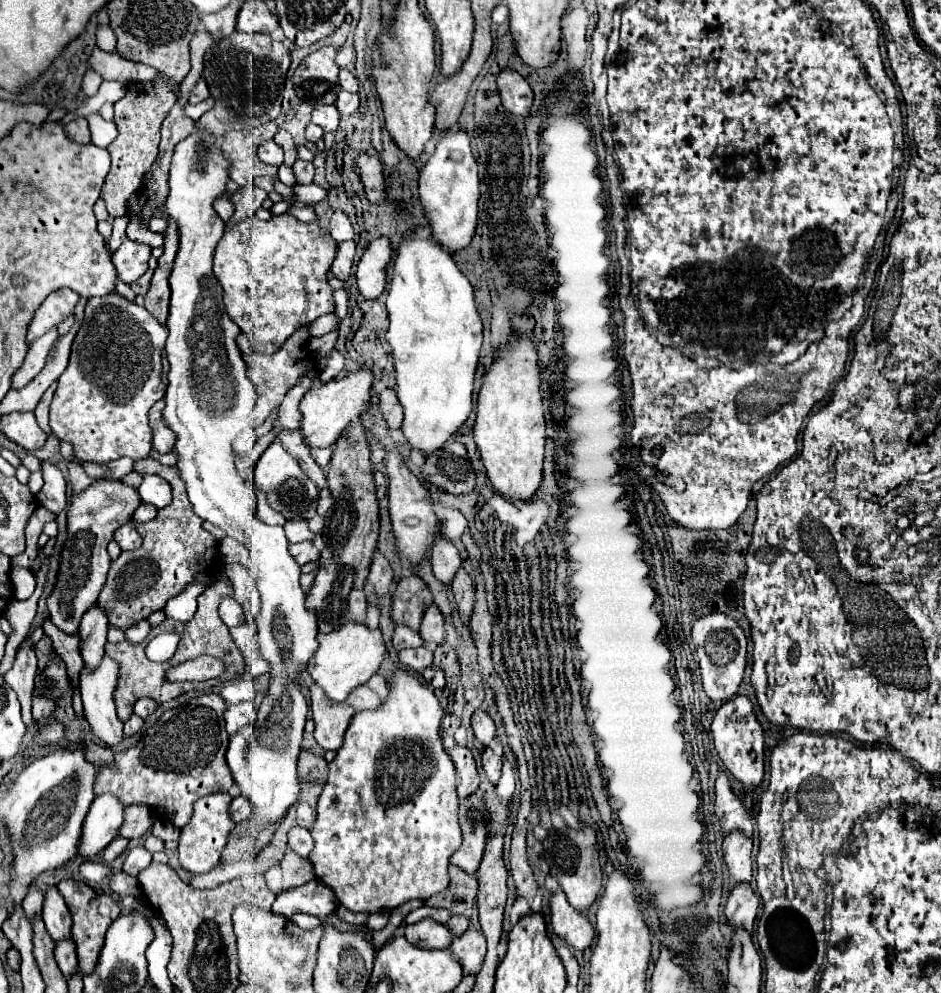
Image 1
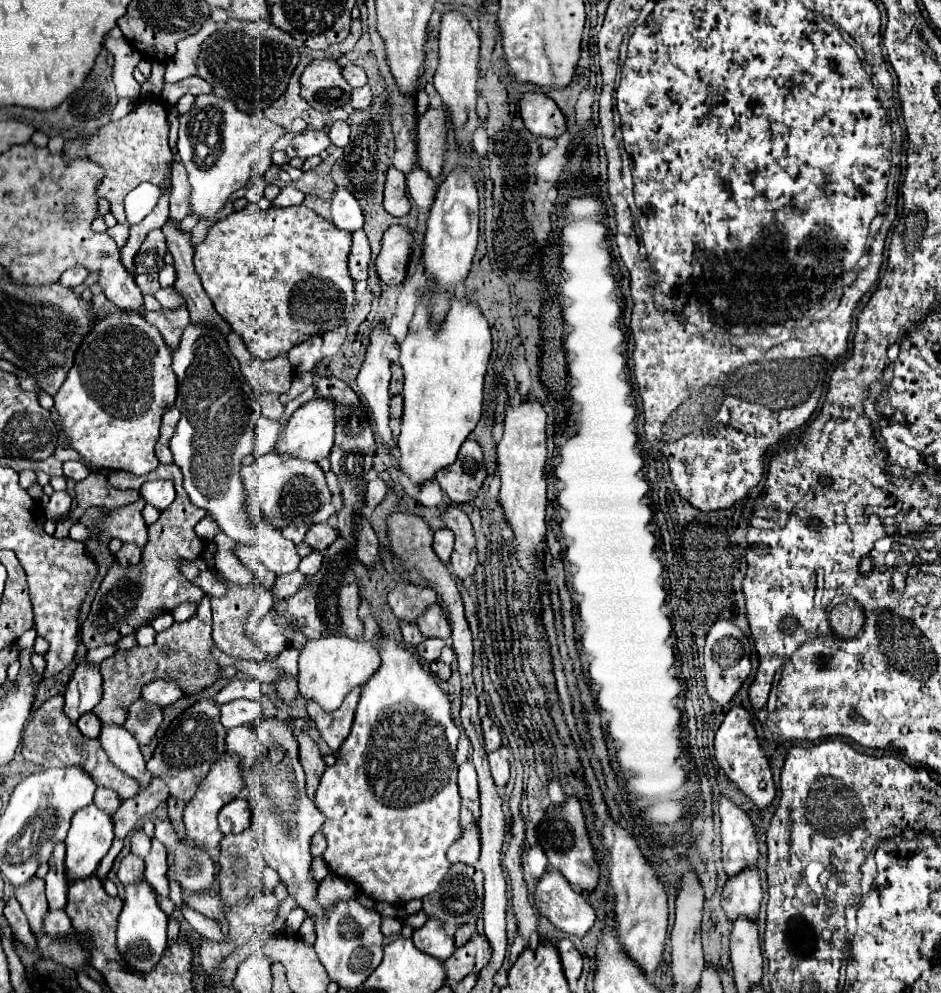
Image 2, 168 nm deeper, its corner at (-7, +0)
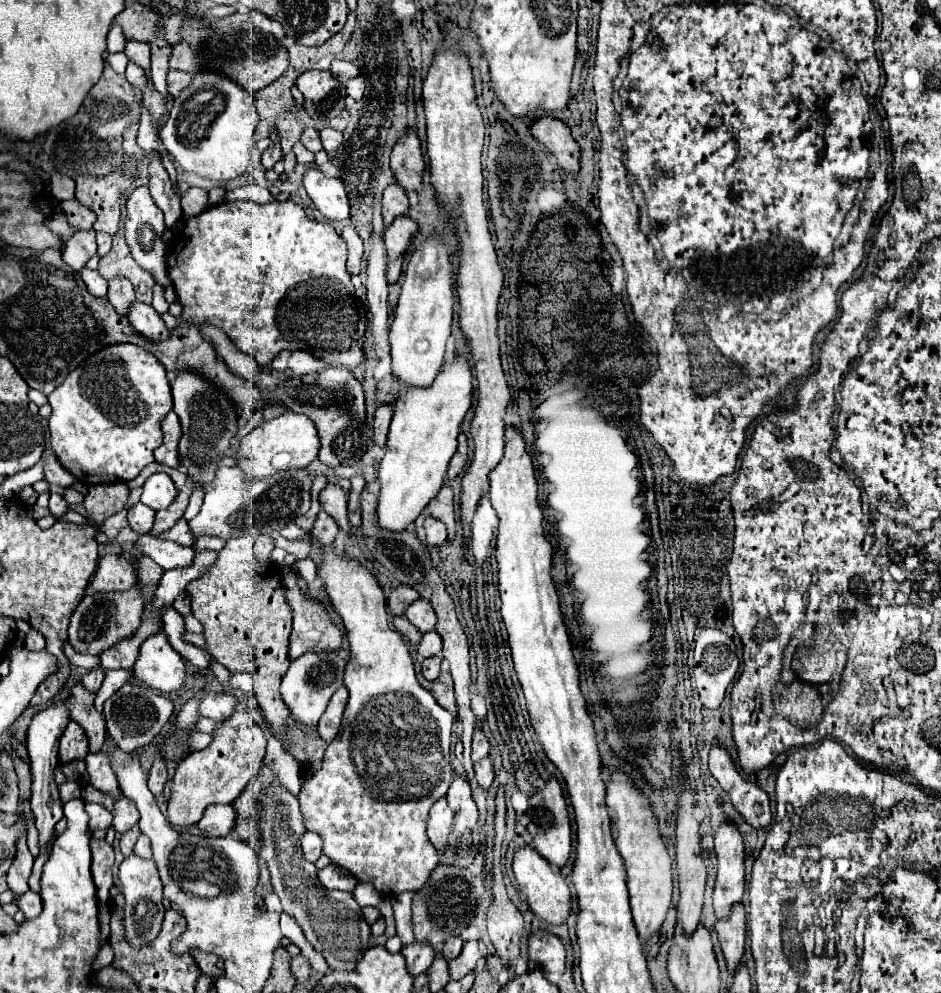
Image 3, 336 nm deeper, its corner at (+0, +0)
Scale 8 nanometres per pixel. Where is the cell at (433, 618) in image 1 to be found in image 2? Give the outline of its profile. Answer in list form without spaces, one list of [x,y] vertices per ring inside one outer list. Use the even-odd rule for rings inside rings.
[[[434,603],[426,613],[422,613],[416,621],[424,637],[438,637],[438,639],[448,639],[450,637],[450,625],[440,609],[438,603]]]

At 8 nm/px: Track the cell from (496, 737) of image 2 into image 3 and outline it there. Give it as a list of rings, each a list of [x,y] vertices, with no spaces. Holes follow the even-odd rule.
[[[477,729],[475,733],[473,733],[473,751],[471,751],[471,761],[473,763],[477,763],[477,761],[481,761],[483,757],[487,757],[487,753],[489,753],[489,739],[485,737],[485,733],[481,731],[481,729]]]

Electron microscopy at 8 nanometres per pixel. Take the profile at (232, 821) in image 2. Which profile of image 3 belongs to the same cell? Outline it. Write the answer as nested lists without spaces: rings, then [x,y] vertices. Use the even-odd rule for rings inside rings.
[[[209,805],[197,823],[197,829],[205,837],[225,837],[233,829],[233,821],[235,809],[231,805]]]

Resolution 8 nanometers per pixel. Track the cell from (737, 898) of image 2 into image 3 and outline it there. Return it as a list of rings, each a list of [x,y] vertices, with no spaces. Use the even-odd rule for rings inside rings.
[[[743,905],[733,907],[733,913],[727,919],[717,921],[715,931],[719,935],[719,943],[721,943],[721,951],[725,955],[727,969],[733,975],[737,971],[737,967],[743,963],[743,957],[745,957],[747,927],[745,927]]]

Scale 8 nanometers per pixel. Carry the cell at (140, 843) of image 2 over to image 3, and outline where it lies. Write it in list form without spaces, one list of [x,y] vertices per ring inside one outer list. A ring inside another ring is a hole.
[[[119,797],[113,805],[113,827],[117,833],[125,833],[139,821],[139,811],[133,807],[131,799]]]

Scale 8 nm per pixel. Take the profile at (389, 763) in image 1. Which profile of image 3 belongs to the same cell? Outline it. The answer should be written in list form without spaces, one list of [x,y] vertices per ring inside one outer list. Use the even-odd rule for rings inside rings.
[[[319,545],[319,549],[321,561],[317,575],[323,579],[333,609],[343,619],[349,641],[349,661],[343,679],[349,691],[349,703],[343,713],[343,723],[347,725],[343,725],[329,743],[321,769],[303,781],[299,805],[307,831],[321,835],[323,853],[329,855],[335,865],[349,869],[361,883],[371,883],[379,893],[393,897],[403,891],[421,889],[429,879],[429,871],[435,869],[439,861],[425,827],[431,805],[445,797],[455,775],[449,757],[451,713],[439,707],[433,695],[419,685],[407,645],[401,635],[389,627],[379,581],[357,559],[337,555],[333,545]]]

